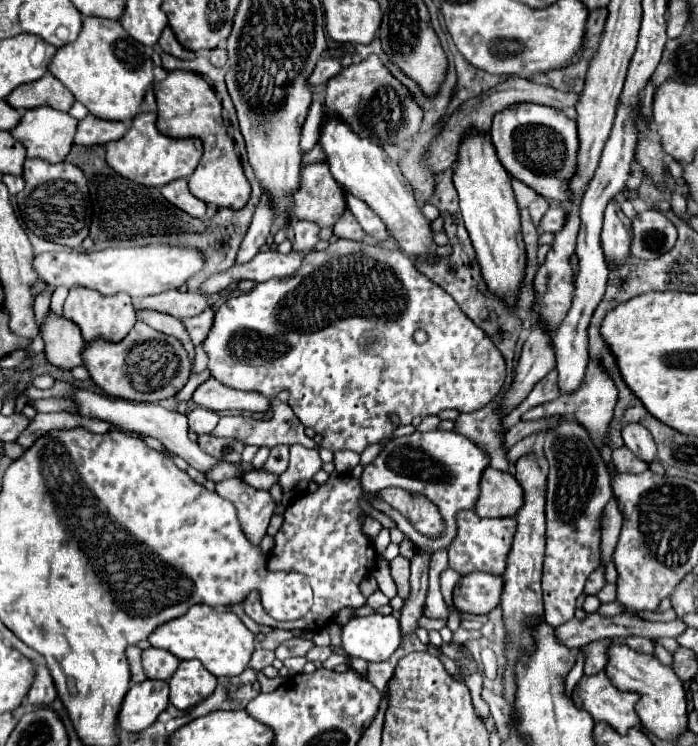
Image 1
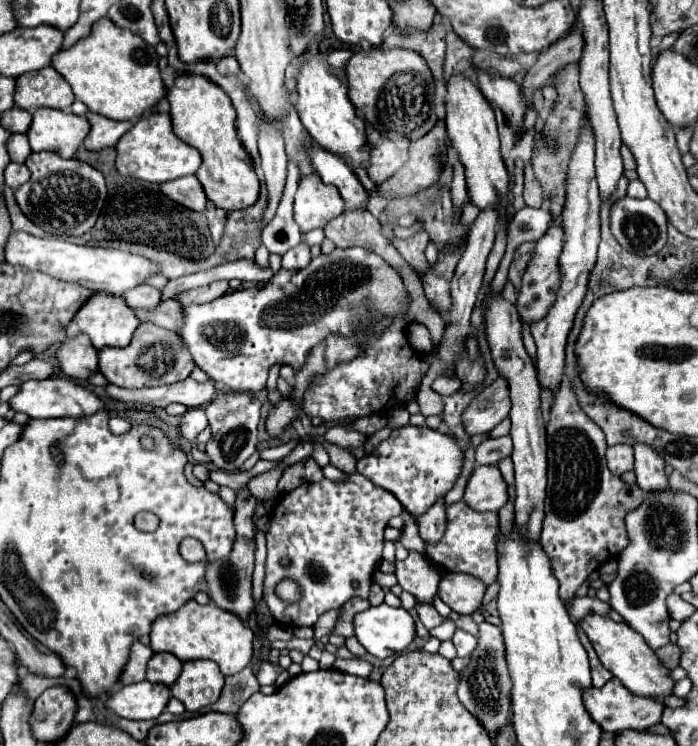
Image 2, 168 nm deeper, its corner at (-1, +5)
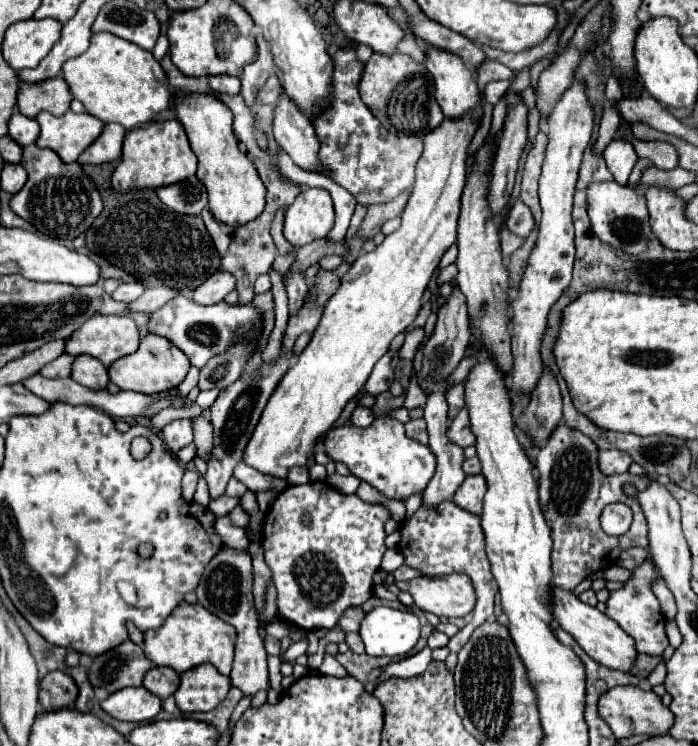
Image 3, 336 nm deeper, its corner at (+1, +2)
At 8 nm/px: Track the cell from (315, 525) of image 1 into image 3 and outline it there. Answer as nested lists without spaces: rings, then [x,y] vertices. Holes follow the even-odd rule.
[[[308,481],[304,485],[288,485],[274,501],[264,517],[262,547],[266,565],[272,569],[276,585],[278,617],[300,629],[330,629],[336,625],[342,611],[350,605],[366,603],[368,589],[372,591],[372,575],[380,569],[384,545],[384,523],[390,519],[390,511],[380,503],[366,503],[356,493],[342,495],[322,481]],[[308,515],[308,523],[304,521]]]

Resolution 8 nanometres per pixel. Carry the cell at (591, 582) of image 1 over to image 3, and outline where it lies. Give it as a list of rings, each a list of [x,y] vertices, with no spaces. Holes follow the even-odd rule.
[[[612,565],[610,569],[604,571],[604,577],[608,581],[620,581],[620,583],[624,583],[628,579],[628,575],[630,575],[630,571],[624,569],[624,567],[618,567],[618,565]]]

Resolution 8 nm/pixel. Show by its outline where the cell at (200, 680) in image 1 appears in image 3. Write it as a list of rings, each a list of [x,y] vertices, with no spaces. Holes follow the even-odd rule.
[[[204,663],[180,675],[180,687],[174,693],[176,705],[182,713],[212,711],[230,687],[230,677],[222,675],[212,663]]]

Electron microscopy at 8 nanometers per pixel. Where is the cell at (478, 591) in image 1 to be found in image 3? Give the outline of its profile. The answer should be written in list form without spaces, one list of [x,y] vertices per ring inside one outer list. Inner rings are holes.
[[[444,575],[444,577],[418,577],[408,581],[394,581],[400,591],[408,591],[414,597],[416,607],[430,611],[438,617],[466,617],[474,609],[474,587],[468,575]]]

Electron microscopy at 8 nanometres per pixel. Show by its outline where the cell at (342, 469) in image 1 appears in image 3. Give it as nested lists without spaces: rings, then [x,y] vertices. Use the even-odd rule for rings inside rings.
[[[364,407],[354,409],[352,419],[350,419],[350,423],[352,423],[354,427],[360,427],[360,429],[370,427],[370,425],[372,425],[372,421],[374,421],[374,413],[372,413],[370,409],[364,409]]]

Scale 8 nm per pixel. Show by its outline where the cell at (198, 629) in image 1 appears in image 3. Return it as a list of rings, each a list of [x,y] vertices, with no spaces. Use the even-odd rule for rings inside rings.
[[[180,603],[160,629],[150,629],[144,633],[144,653],[154,665],[170,665],[178,673],[202,663],[212,663],[220,673],[230,675],[234,661],[234,641],[236,631],[232,625],[220,621],[198,603]]]

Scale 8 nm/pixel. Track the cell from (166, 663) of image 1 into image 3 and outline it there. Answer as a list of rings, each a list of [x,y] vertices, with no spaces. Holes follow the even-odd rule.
[[[152,667],[148,671],[148,675],[144,675],[144,687],[160,697],[162,701],[170,695],[174,695],[174,691],[178,689],[178,683],[180,683],[180,675],[172,669],[172,667]]]

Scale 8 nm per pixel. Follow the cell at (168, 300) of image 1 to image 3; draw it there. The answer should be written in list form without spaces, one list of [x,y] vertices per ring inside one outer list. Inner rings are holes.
[[[218,271],[216,277],[210,277],[200,287],[196,287],[192,299],[200,305],[212,305],[222,301],[234,287],[236,287],[236,281],[232,279],[232,275]]]

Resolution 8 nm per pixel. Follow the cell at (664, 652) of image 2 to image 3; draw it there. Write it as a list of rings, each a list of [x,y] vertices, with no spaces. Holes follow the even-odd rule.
[[[640,655],[636,661],[636,667],[632,671],[632,675],[638,677],[648,677],[660,663],[664,663],[664,657],[650,657],[650,655]]]

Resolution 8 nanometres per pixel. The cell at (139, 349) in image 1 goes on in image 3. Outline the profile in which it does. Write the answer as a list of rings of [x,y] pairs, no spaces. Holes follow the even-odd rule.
[[[146,333],[140,341],[138,351],[114,361],[108,367],[108,375],[110,381],[116,383],[120,389],[138,391],[138,393],[162,393],[172,387],[178,387],[186,377],[188,369],[190,369],[188,357],[178,347],[172,347],[172,343],[168,343],[168,339],[162,339],[160,335]]]

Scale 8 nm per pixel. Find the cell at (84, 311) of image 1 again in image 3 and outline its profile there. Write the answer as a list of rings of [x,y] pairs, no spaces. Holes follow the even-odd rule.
[[[92,315],[84,327],[74,331],[66,341],[66,353],[68,355],[92,355],[96,357],[104,367],[114,363],[120,357],[126,357],[138,349],[142,333],[138,331],[136,323],[130,317],[118,317],[118,315]]]

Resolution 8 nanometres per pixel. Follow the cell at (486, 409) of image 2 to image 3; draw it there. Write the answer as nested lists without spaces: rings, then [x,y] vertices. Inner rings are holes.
[[[466,407],[456,415],[452,425],[448,427],[448,437],[460,447],[468,447],[468,445],[476,443],[476,435],[470,429],[470,417],[468,417],[468,409]]]

